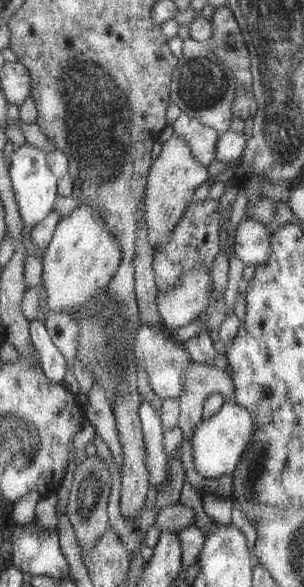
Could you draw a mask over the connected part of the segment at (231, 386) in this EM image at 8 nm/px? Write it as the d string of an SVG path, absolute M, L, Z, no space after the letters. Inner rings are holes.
M195 363L183 378L184 390L180 397L181 416L179 427L187 438L195 434L203 422L205 402L213 394L221 394L227 401L236 396L236 385L225 369Z

